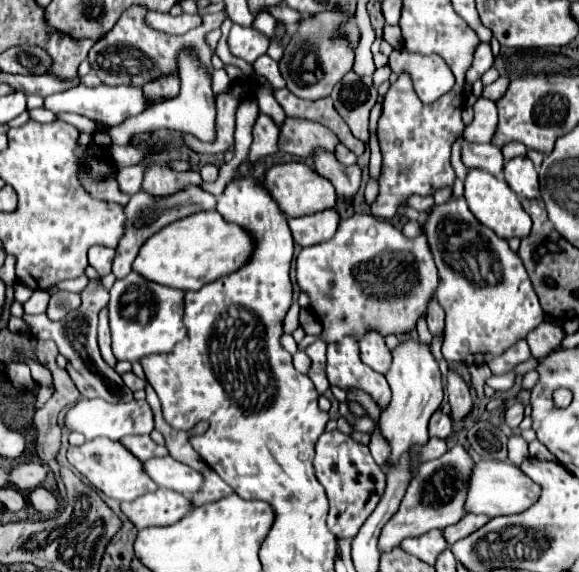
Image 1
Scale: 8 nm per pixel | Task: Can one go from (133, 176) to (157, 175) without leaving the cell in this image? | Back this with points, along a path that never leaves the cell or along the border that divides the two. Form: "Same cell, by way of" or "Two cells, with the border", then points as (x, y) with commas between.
Two cells, with the border (142, 191), (143, 179), (145, 173), (149, 170), (150, 162)

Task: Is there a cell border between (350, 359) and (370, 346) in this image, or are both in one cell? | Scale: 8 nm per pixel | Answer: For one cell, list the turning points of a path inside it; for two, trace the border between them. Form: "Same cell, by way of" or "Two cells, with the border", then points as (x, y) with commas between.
Two cells, with the border (359, 341), (359, 353), (362, 362), (364, 362), (364, 364), (367, 364), (373, 371), (378, 372), (378, 374), (385, 375)

